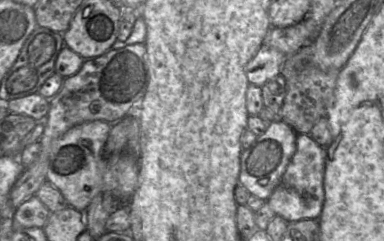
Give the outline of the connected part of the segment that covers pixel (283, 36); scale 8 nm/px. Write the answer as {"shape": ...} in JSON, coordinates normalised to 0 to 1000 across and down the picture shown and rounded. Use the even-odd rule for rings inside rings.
{"shape":[[[794,71],[784,91],[760,108],[706,112],[690,183],[724,203],[745,232],[755,232],[815,170],[823,145],[826,100]]]}

